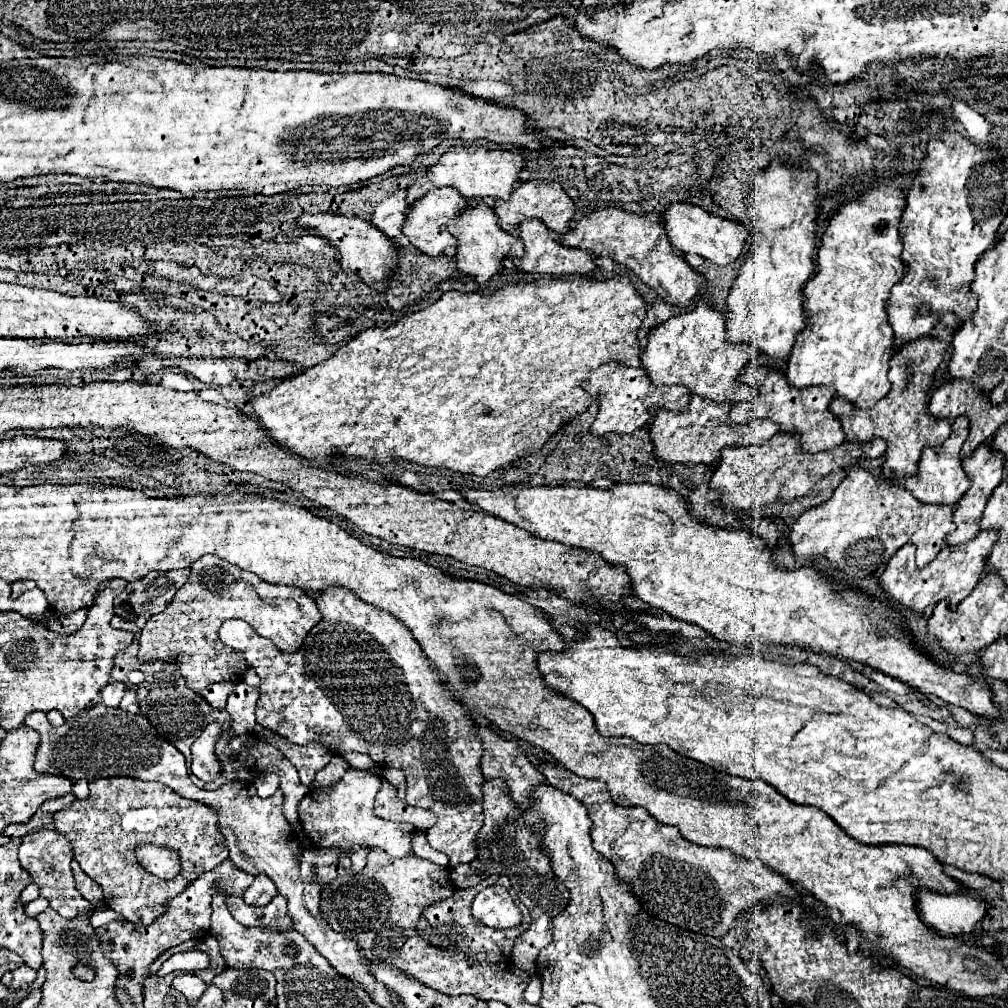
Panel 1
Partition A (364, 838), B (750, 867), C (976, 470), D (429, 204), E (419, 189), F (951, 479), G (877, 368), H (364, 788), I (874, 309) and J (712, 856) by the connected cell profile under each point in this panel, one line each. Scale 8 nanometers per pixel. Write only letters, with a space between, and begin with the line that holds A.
A H
B J
C
D
E
F
G I

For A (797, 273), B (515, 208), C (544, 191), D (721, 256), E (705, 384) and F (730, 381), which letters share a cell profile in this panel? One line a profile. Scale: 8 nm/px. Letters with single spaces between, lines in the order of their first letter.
A
B C
D
E F

